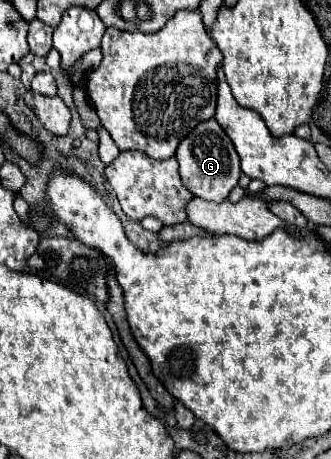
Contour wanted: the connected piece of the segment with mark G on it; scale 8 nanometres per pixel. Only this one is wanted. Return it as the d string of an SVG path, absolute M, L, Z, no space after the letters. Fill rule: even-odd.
M207 119L199 123L179 145L175 153L179 161L179 171L181 171L181 181L183 185L201 199L209 201L225 201L231 189L237 185L241 177L241 167L239 167L239 155L227 137L227 133L221 129L221 125L215 119Z

